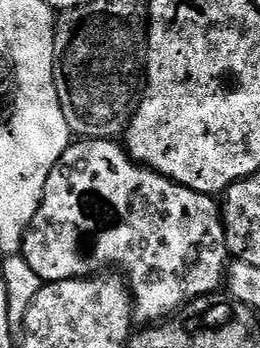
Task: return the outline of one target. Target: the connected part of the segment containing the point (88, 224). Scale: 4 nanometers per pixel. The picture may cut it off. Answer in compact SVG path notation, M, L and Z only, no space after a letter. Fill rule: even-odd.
M77 139L63 151L59 163L53 168L53 176L47 179L45 193L41 196L41 206L35 211L29 224L29 230L25 233L25 242L21 245L21 253L43 283L70 281L76 277L95 277L104 274L108 270L105 269L108 265L121 265L120 272L133 294L136 320L141 323L164 321L174 316L184 305L188 305L195 298L218 292L226 280L227 266L231 261L229 245L225 241L225 228L221 218L220 204L208 193L200 193L191 187L183 187L171 180L170 177L159 175L146 165L138 165L128 152L113 139Z

